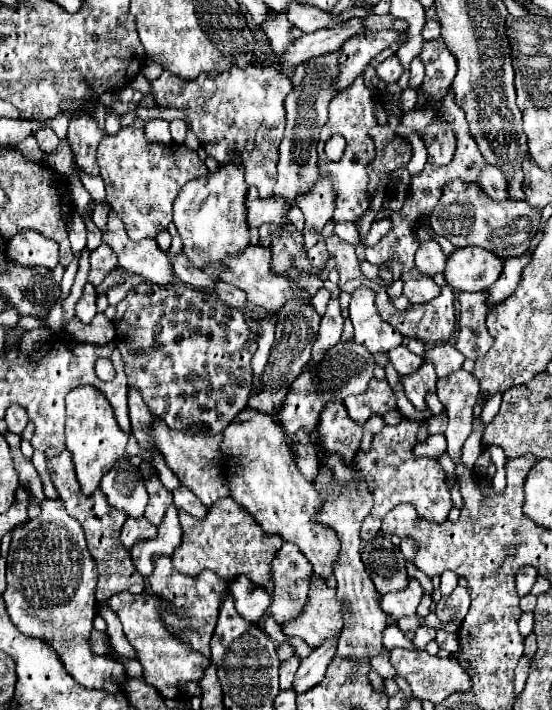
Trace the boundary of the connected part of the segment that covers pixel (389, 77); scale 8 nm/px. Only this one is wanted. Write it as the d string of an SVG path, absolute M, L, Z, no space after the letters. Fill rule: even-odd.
M389 57L387 61L383 61L379 67L377 67L377 75L379 79L383 79L385 83L397 83L399 77L401 77L401 63L397 57Z

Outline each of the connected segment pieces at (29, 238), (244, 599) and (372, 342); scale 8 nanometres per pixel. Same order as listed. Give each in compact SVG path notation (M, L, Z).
M17 233L17 237L7 241L5 255L9 261L23 267L45 267L55 269L59 261L59 245L41 237L41 233Z
M237 577L237 581L229 585L229 593L235 599L237 613L249 623L259 623L271 605L269 593L265 589L249 585L249 581L245 581L243 577Z
M361 289L359 295L351 297L349 319L355 329L355 343L367 347L369 353L389 351L403 343L401 333L397 333L377 315L371 289Z

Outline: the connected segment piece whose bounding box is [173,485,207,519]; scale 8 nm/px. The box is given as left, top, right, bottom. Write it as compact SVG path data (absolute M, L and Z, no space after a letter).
M183 485L175 489L173 503L175 503L177 509L183 509L185 513L193 515L195 519L205 519L205 515L207 515L205 505L201 505L201 501L193 493L189 493L189 489L185 489Z

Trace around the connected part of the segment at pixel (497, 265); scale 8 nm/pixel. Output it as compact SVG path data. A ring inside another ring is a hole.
M461 247L449 255L447 283L457 291L485 291L501 275L503 261L481 247Z

